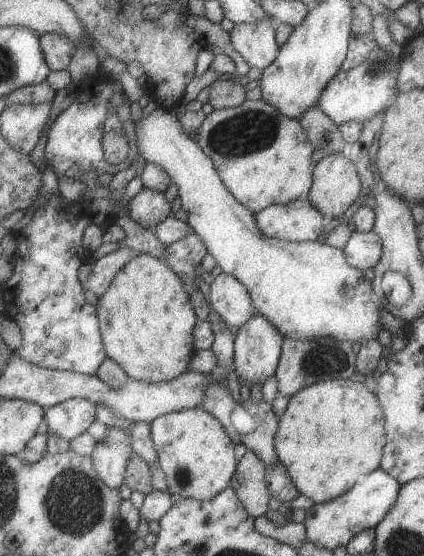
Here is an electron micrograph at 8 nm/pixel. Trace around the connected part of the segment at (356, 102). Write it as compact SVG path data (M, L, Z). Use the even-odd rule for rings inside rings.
M381 48L355 68L348 71L337 69L337 73L327 81L325 89L321 89L321 95L317 97L317 105L314 107L321 109L335 125L345 121L356 120L362 123L370 120L379 111L385 112L395 95L398 95L397 73L401 61L401 54L395 57Z

